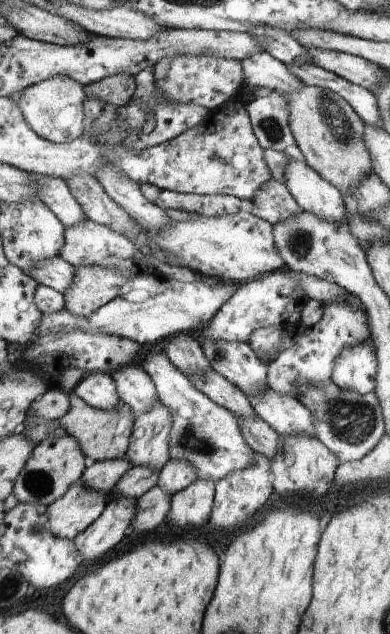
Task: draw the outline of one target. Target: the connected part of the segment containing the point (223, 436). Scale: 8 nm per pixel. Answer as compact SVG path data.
M155 345L141 355L143 367L156 383L160 401L173 414L174 426L170 435L170 457L190 461L198 471L198 477L215 483L232 471L243 469L256 461L254 449L243 437L238 419L227 409L205 395L190 377L185 375L169 356Z

